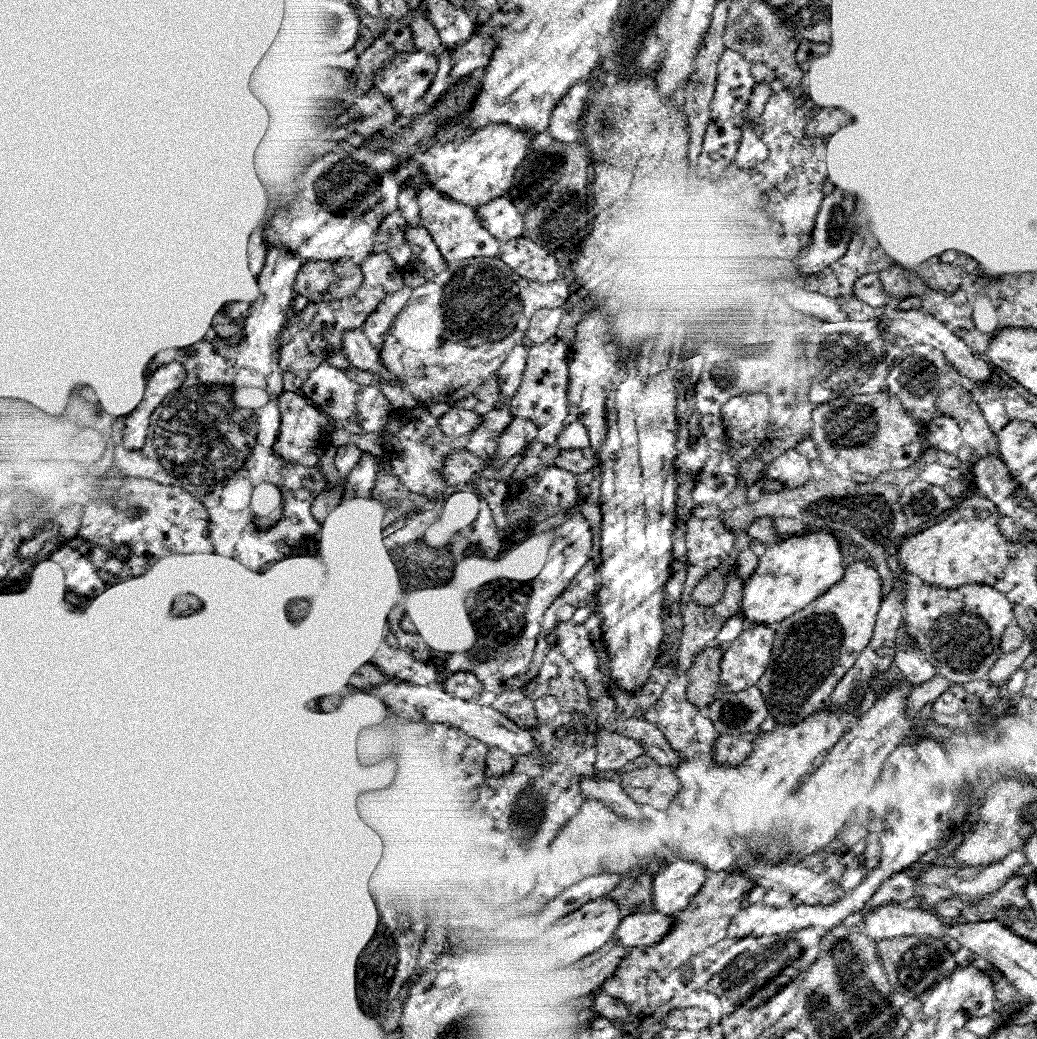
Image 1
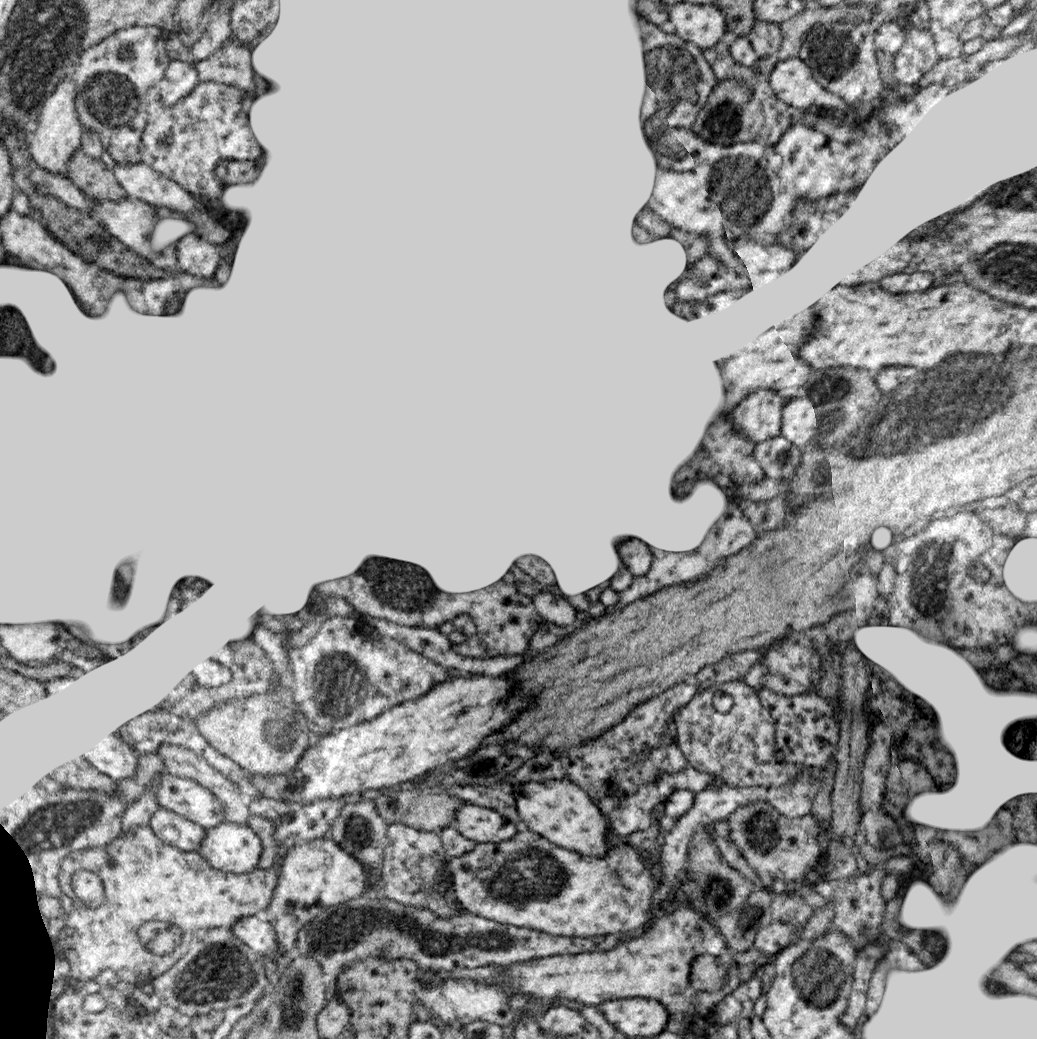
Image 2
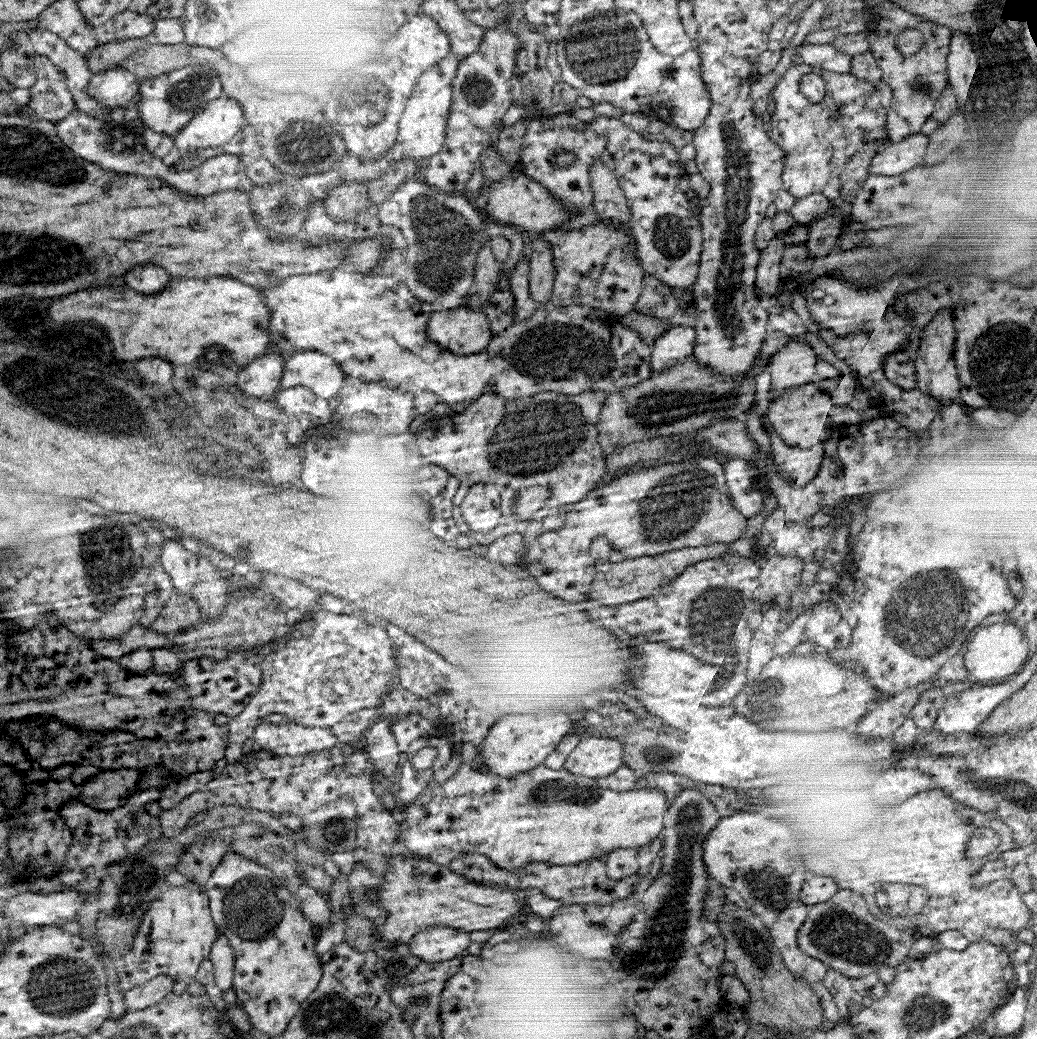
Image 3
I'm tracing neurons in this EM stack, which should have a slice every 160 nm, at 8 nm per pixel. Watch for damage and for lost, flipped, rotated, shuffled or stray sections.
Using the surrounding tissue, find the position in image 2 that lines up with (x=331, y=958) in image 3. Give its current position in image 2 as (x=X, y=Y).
(x=739, y=1029)

